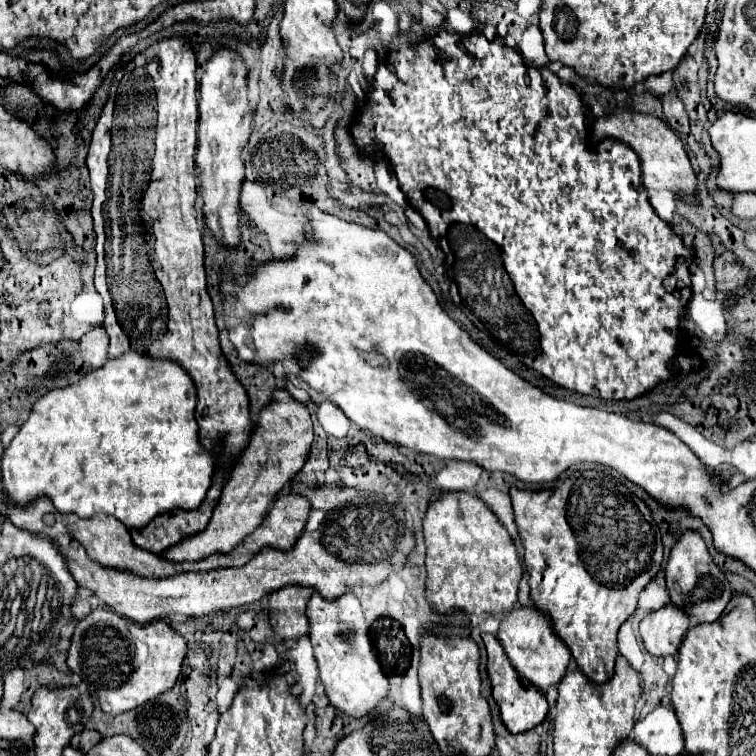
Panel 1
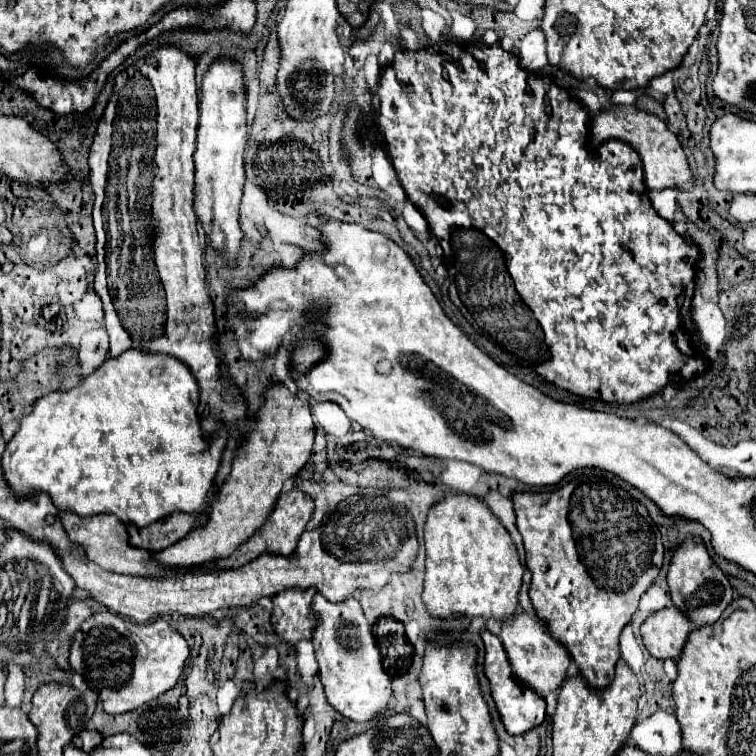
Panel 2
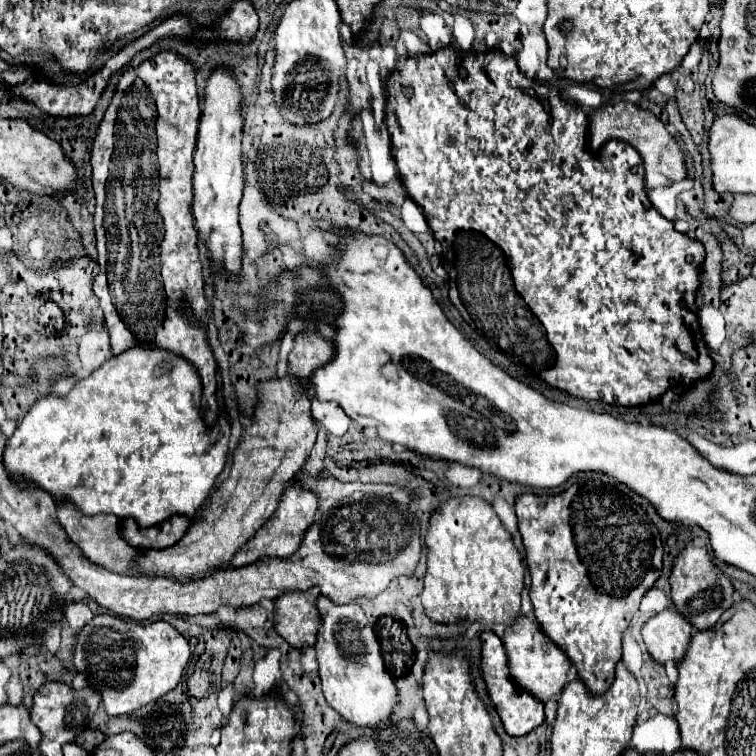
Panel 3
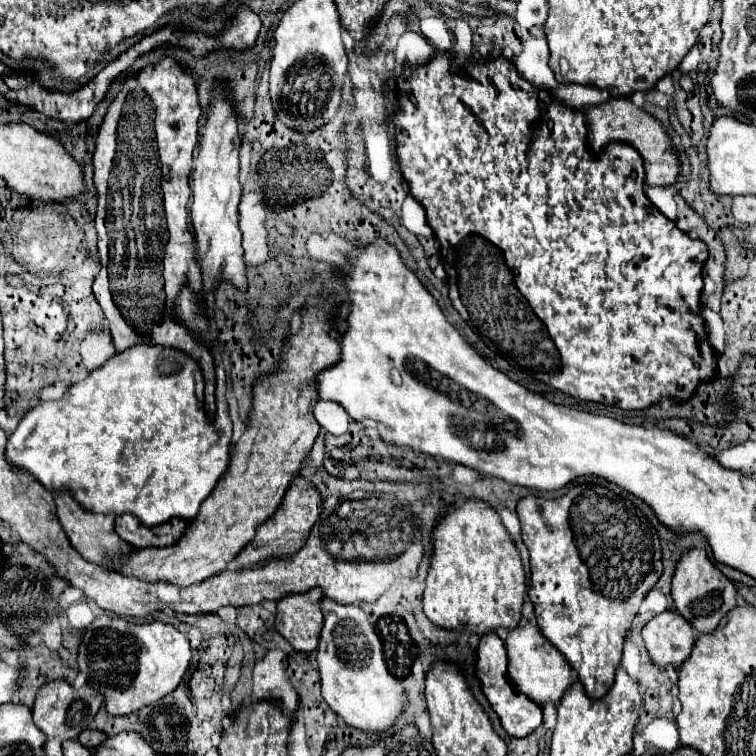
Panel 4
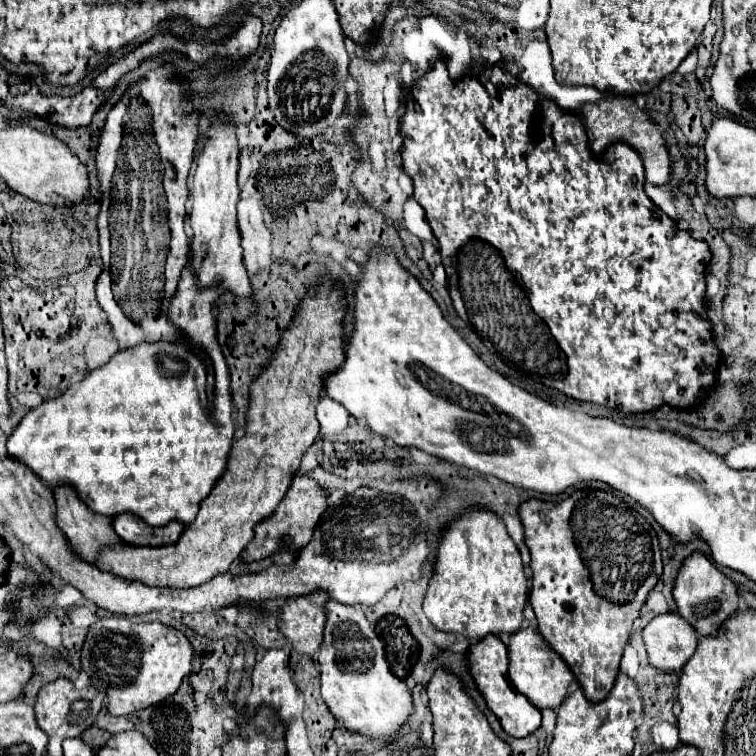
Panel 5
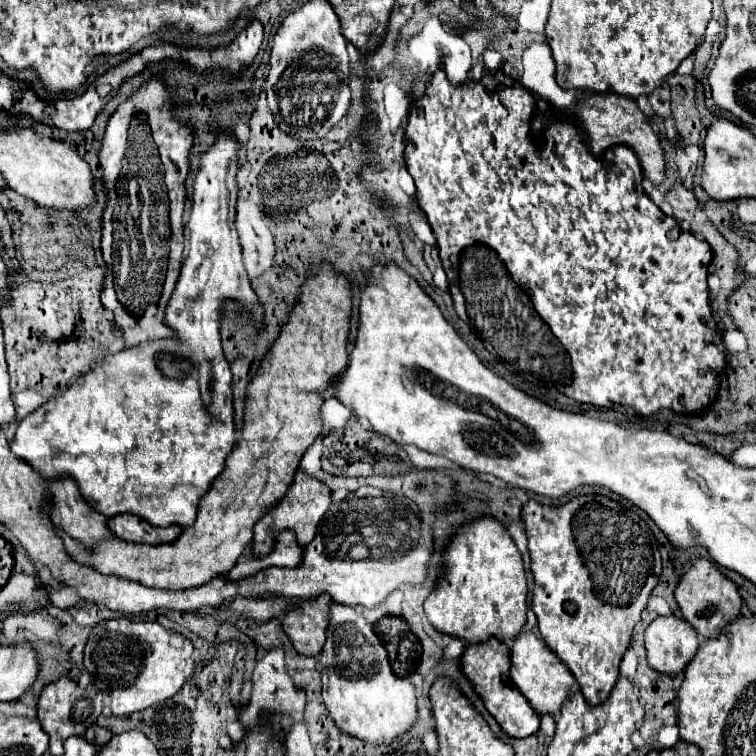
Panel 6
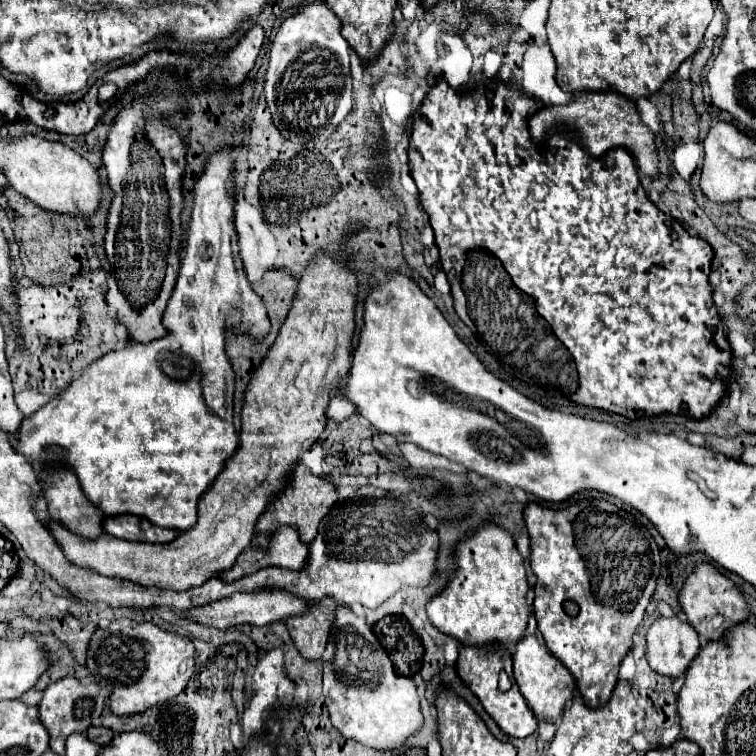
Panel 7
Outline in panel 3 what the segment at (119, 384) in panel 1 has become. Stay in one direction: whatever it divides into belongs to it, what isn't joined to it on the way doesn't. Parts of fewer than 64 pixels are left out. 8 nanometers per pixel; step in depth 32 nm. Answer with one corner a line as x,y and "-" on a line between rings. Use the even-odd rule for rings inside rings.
134,346
126,352
112,356
106,360
98,370
94,370
88,378
74,384
74,388
68,392
68,396
60,398
42,398
38,400
30,412
22,418
16,432
8,438
6,452
4,452
4,464
8,472
14,476
16,482
34,482
46,492
50,492
56,500
68,500
84,514
116,514
118,518
132,516
138,520
140,526
154,526
170,516
196,516
204,504
204,500
210,496
210,490
218,478
218,474
224,470
226,454
228,454
228,440
230,440
230,420
226,414
220,414
218,422
214,426
206,426
200,414
200,398
202,398
202,382
196,372
196,368
182,356
160,350
160,348
142,348

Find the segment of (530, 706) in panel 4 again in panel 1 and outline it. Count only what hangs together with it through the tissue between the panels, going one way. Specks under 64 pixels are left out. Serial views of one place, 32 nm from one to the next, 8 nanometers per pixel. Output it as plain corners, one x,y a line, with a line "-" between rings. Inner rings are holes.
482,634
482,640
484,640
484,646
488,650
488,662
486,662
486,672
488,672
488,678
492,682
492,696
500,708
500,716
502,716
502,722
504,726
508,728
510,734
520,734
520,732
526,732
534,726
538,726
546,714
548,714
548,702
544,698
544,694
540,694
540,690
536,686
532,686
530,682
524,682
522,676
512,668
500,640
492,634

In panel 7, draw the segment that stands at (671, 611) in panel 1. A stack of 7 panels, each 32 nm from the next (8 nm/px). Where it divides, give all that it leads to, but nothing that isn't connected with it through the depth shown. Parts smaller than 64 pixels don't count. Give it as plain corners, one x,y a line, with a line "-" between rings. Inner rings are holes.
678,616
658,618
646,634
646,658
654,672
678,678
684,676
700,650
698,632

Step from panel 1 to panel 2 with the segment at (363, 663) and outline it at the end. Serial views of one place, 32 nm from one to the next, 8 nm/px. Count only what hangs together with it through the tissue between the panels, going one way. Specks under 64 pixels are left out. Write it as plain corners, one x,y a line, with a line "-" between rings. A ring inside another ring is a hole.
316,594
312,610
316,612
318,620
312,640
320,666
318,676
322,680
330,706
354,722
370,722
384,716
386,702
392,696
392,678
382,666
380,648
372,636
368,620
364,618
360,602
356,598
350,598
346,602
332,604
324,596

